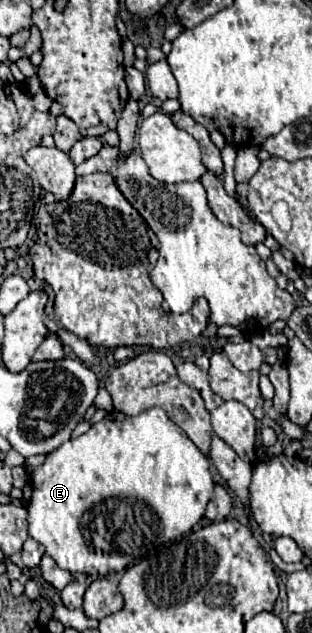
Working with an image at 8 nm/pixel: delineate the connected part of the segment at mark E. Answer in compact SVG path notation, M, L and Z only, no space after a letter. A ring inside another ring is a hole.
M160 407L128 417L120 411L108 413L78 439L66 441L52 451L44 465L32 471L32 497L28 503L28 535L44 545L58 567L84 573L90 579L120 573L140 561L152 547L174 541L188 533L214 497L214 479L208 457L170 421Z

